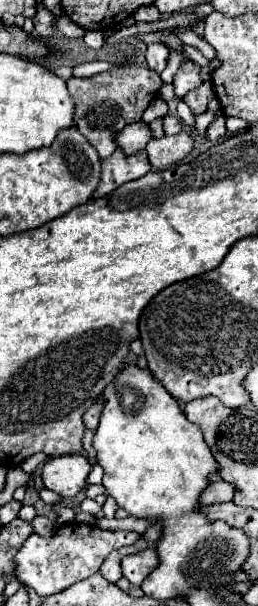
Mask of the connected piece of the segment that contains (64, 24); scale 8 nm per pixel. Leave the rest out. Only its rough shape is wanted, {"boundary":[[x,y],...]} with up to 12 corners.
{"boundary":[[67,16],[57,18],[57,28],[67,38],[81,38],[85,34]]}

